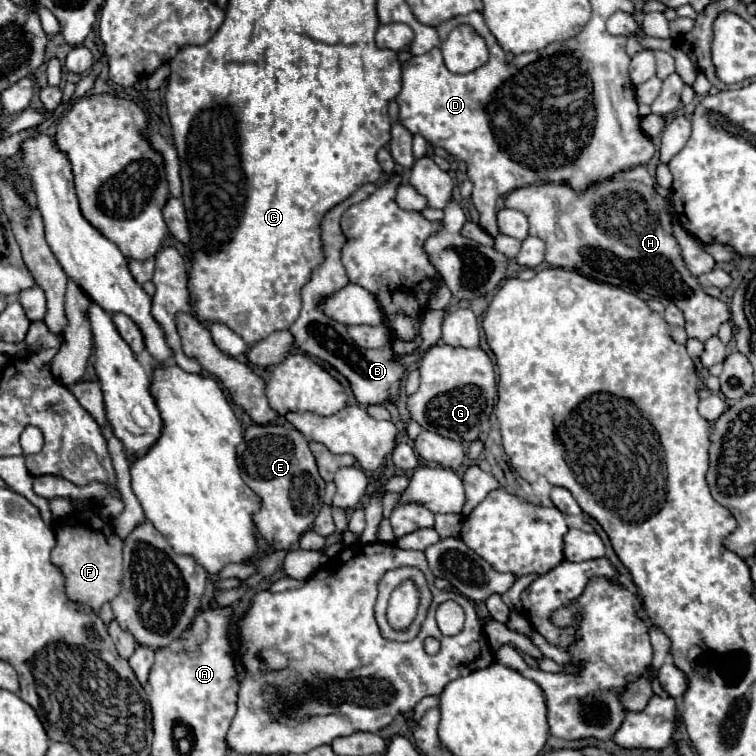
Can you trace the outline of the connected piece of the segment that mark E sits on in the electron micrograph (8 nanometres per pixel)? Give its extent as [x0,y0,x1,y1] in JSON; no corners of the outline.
[239,425,325,551]

